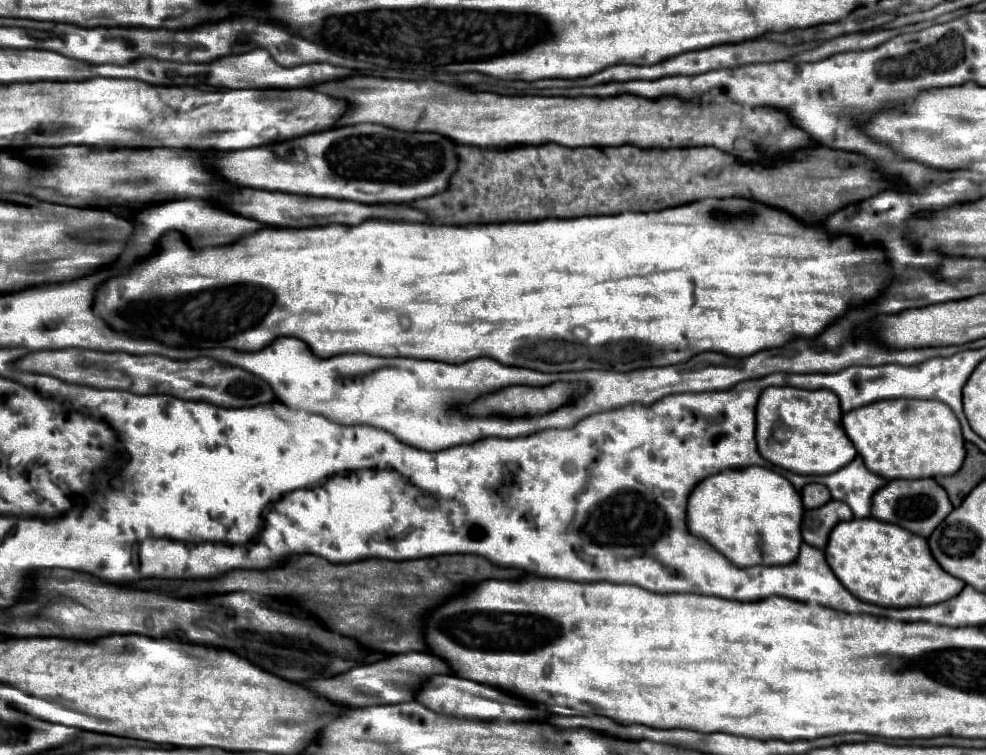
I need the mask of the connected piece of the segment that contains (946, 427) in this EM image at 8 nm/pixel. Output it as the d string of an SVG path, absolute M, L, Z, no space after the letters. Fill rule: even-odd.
M889 399L853 409L843 415L843 429L853 441L857 453L873 473L891 479L917 479L953 475L965 459L965 447L957 417L941 401Z

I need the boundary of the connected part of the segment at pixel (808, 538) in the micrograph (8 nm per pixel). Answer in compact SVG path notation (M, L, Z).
M831 499L821 509L809 509L809 511L805 511L803 525L801 525L801 535L803 535L805 543L823 549L827 545L831 529L837 523L849 521L849 519L853 519L853 513L851 513L849 505Z

